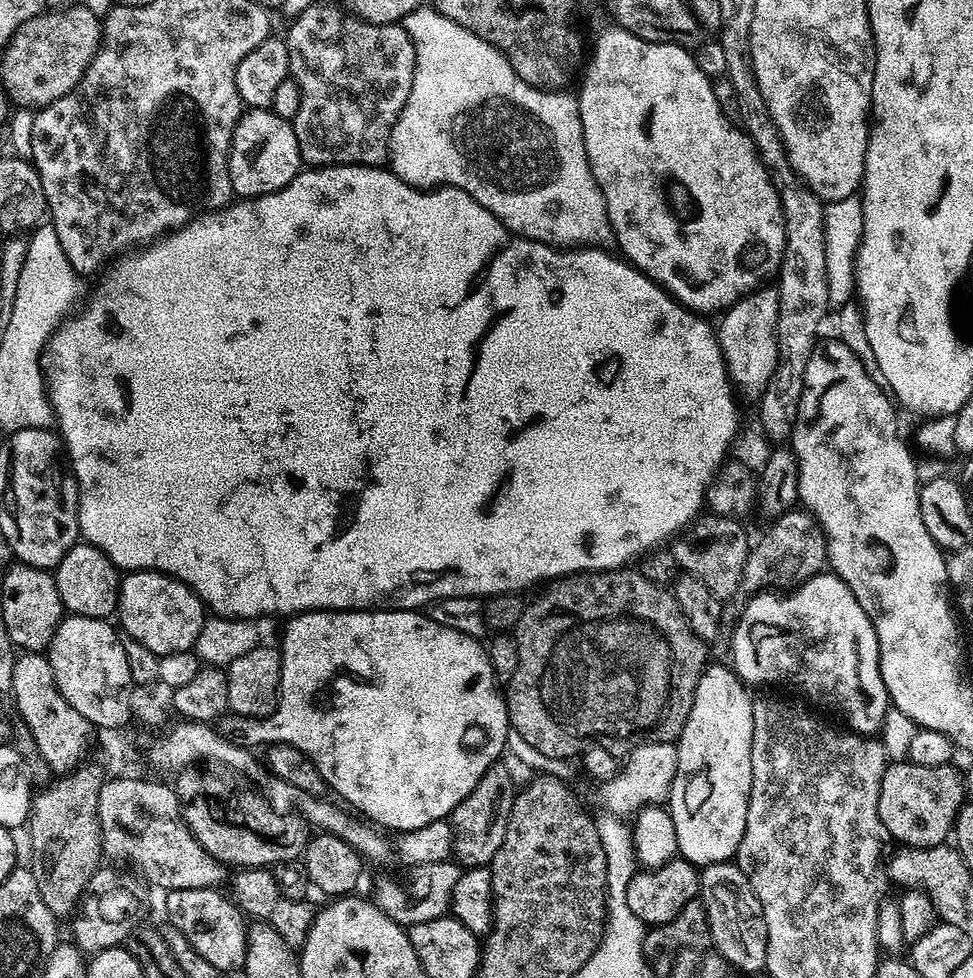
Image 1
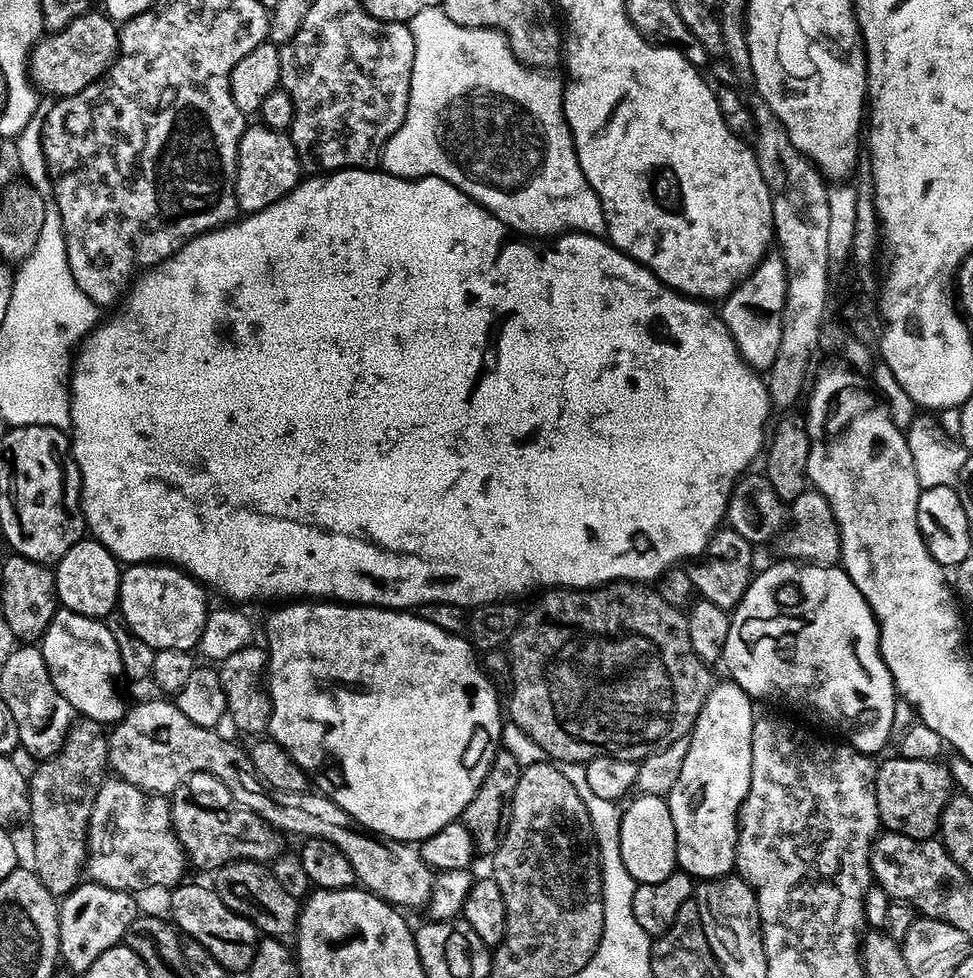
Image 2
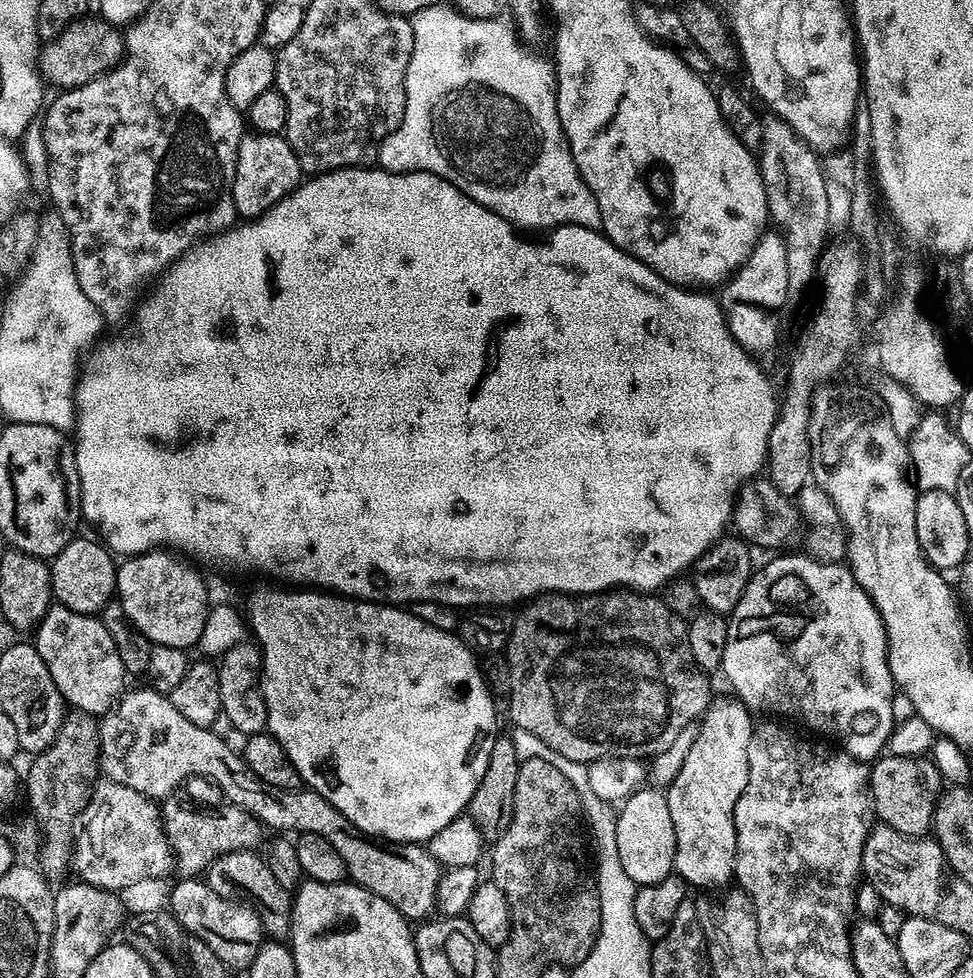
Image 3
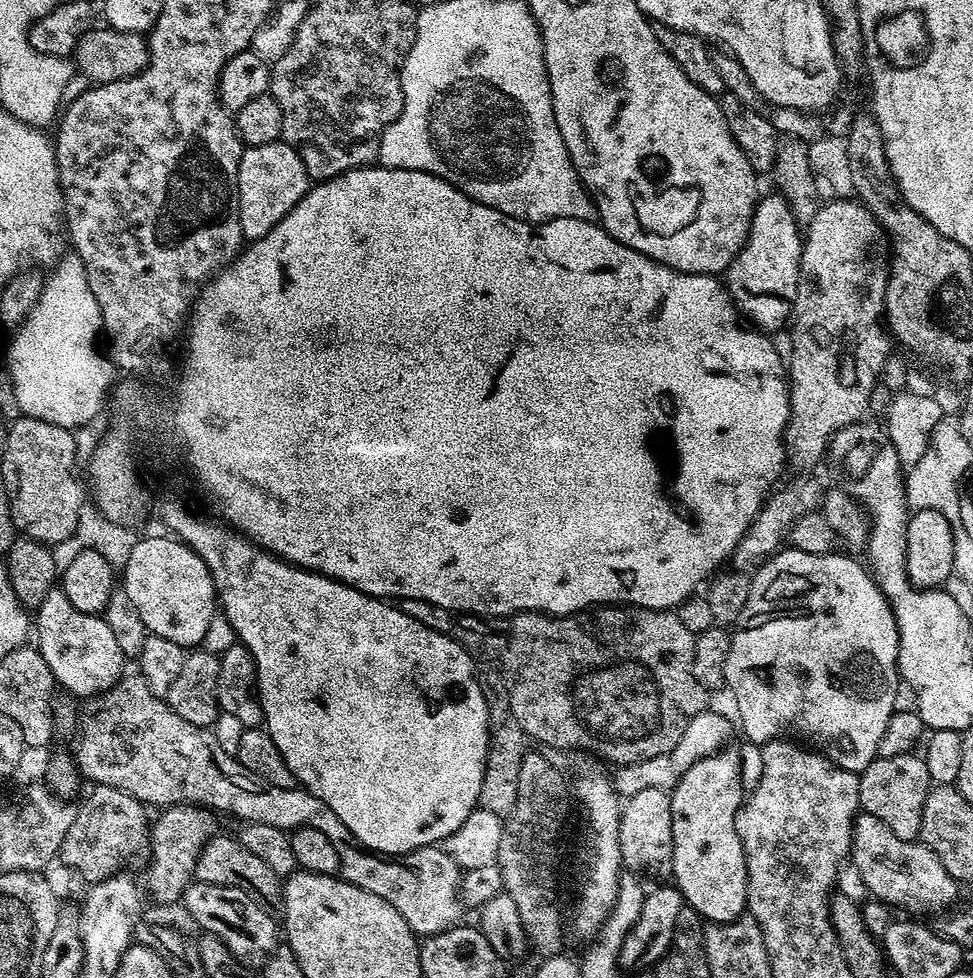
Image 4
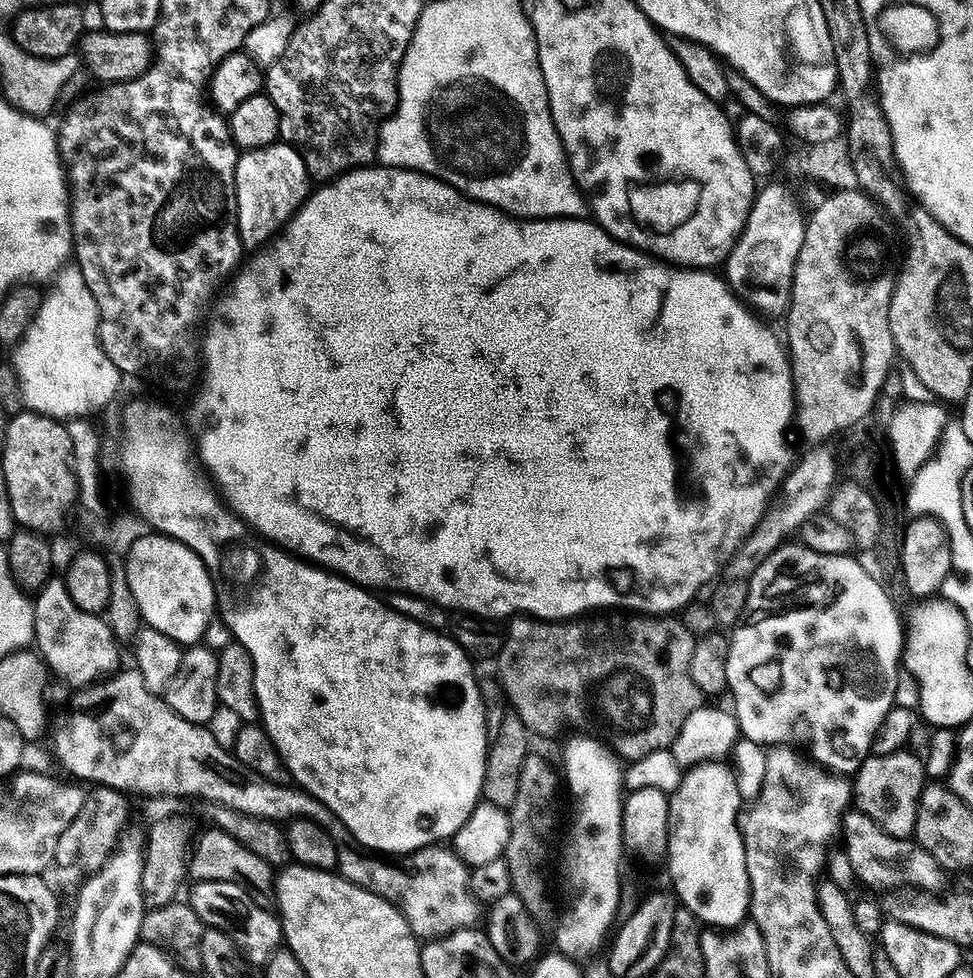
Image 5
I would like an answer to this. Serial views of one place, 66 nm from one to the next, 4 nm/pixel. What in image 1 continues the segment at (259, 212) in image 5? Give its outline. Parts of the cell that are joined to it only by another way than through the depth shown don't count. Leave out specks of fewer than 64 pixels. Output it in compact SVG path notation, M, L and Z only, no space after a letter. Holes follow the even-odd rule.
M248 108L241 115L232 135L228 169L232 190L237 197L265 196L282 190L282 186L302 171L300 147L292 121L284 120L278 113L266 108Z

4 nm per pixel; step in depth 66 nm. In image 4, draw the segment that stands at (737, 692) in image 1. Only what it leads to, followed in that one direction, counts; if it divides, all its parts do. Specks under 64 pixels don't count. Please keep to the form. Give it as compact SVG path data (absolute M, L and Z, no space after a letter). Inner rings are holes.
M721 750L713 752L712 755L706 756L694 762L690 770L679 773L676 781L676 787L670 792L672 799L672 820L673 820L673 858L670 876L673 876L675 887L679 888L680 893L684 895L684 902L687 907L692 908L705 921L714 924L729 924L731 920L738 919L745 911L748 903L748 871L744 865L744 847L736 833L736 812L742 803L742 792L740 796L740 760L732 752Z

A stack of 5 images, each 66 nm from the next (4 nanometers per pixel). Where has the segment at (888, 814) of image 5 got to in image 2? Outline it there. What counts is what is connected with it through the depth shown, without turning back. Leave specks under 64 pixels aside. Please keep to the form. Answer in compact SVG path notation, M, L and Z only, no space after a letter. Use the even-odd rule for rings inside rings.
M893 755L893 760L880 760L876 770L876 805L881 825L887 831L906 834L915 840L931 840L940 831L942 810L948 799L954 794L952 773L947 763L940 764L936 760L919 760L918 758L902 758Z

